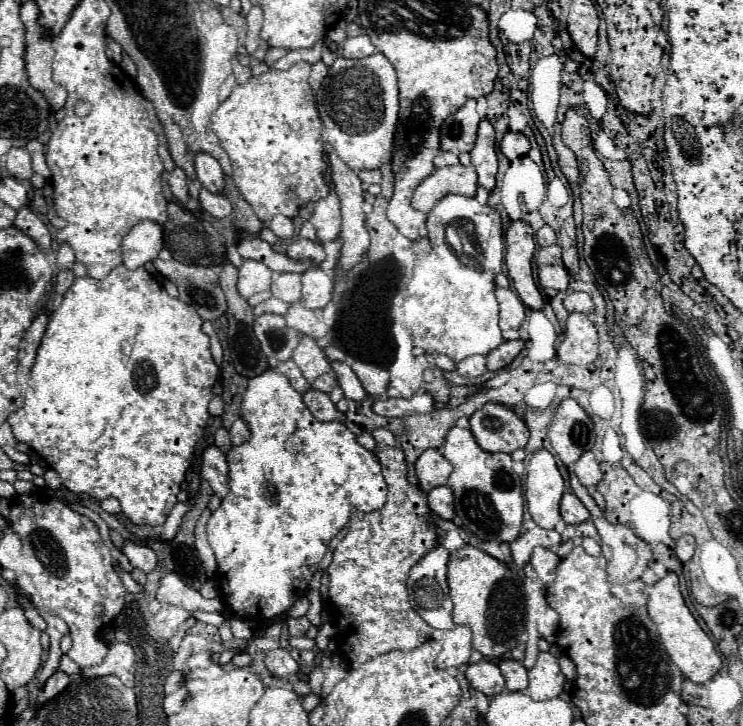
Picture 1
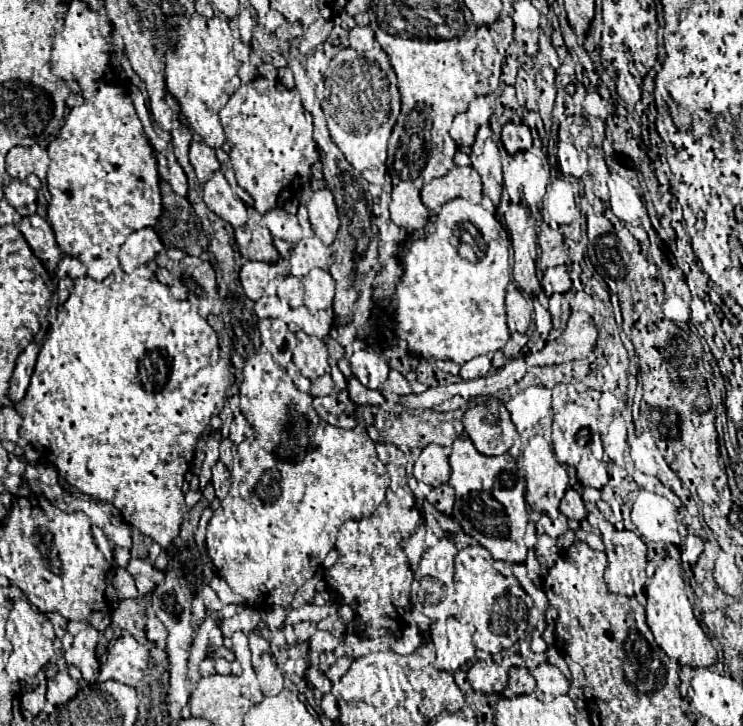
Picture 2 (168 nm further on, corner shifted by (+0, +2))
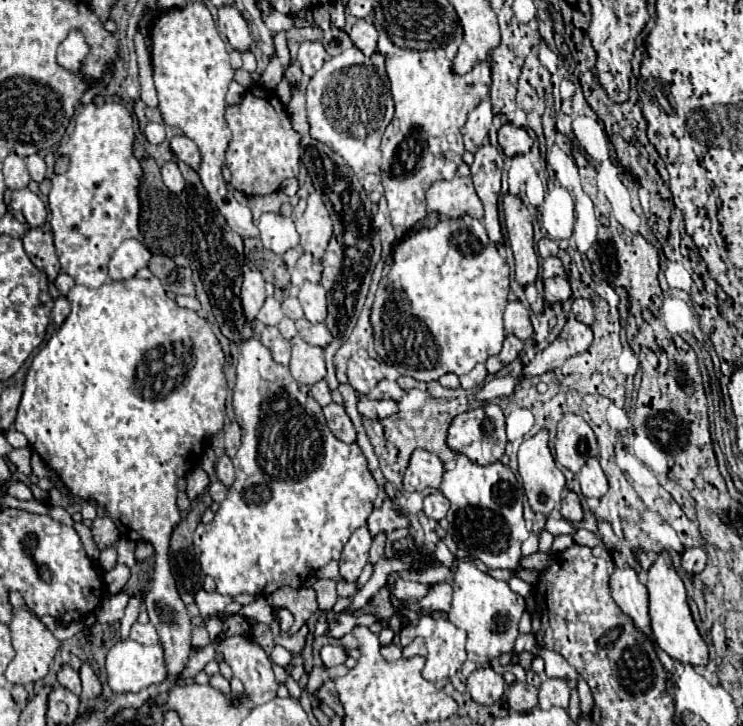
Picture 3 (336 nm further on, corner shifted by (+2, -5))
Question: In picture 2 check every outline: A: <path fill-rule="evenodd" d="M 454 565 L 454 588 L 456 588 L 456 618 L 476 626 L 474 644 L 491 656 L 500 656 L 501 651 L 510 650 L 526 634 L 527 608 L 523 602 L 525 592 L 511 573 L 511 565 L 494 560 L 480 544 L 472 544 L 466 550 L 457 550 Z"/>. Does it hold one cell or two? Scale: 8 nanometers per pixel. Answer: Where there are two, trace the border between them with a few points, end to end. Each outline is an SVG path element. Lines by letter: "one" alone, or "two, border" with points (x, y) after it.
A: one

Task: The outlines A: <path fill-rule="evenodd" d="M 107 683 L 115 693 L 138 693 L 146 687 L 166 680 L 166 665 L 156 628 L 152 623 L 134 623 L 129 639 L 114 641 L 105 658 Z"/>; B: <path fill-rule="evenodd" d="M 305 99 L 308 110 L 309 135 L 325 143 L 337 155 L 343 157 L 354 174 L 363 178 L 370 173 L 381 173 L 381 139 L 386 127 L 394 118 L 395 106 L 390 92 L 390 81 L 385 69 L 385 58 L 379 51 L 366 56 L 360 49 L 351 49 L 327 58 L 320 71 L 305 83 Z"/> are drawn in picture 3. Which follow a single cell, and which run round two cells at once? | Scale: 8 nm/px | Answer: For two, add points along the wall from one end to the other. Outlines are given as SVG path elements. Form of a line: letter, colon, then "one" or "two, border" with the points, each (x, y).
A: two, border (129, 638), (142, 644), (158, 644)
B: one

